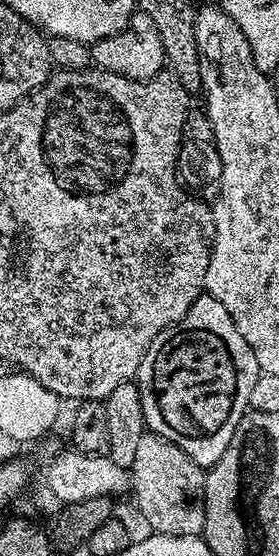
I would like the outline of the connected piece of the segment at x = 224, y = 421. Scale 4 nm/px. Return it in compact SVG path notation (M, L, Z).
M203 293L179 322L163 329L163 333L151 341L139 365L135 382L141 394L146 428L156 438L166 439L168 443L183 449L183 453L187 453L187 457L191 457L198 467L211 468L219 457L223 457L227 445L231 445L231 437L239 421L250 410L251 389L255 389L255 381L260 374L262 369L255 361L255 353L251 353L251 345L243 341L243 333L235 329L231 313L227 313L215 297Z

